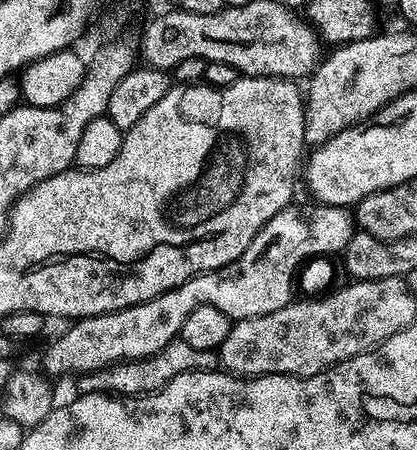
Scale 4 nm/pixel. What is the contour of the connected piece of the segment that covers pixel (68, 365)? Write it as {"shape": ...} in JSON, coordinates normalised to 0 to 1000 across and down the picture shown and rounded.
{"shape":[[[698,451],[683,464],[671,467],[659,482],[643,487],[638,502],[614,522],[614,531],[604,531],[604,540],[595,540],[585,567],[566,573],[556,584],[513,598],[504,607],[470,611],[441,627],[427,642],[403,647],[362,669],[348,669],[276,696],[180,711],[170,720],[177,722],[170,731],[153,733],[129,762],[113,771],[110,787],[101,793],[103,816],[98,813],[98,818],[122,840],[158,838],[165,829],[177,829],[175,833],[230,829],[264,811],[288,811],[297,802],[331,802],[338,793],[362,793],[367,784],[381,784],[396,767],[434,742],[441,709],[470,682],[489,682],[492,678],[528,682],[528,691],[537,691],[537,700],[547,700],[554,716],[573,713],[588,704],[643,700],[652,691],[671,691],[671,682],[695,676],[700,667],[695,642],[700,651],[700,636],[707,631],[719,591],[741,580],[746,571],[818,564],[827,556],[835,531],[854,513],[851,493],[844,489],[842,476],[839,482],[830,476],[837,471],[827,462],[770,451],[715,453]]]}

